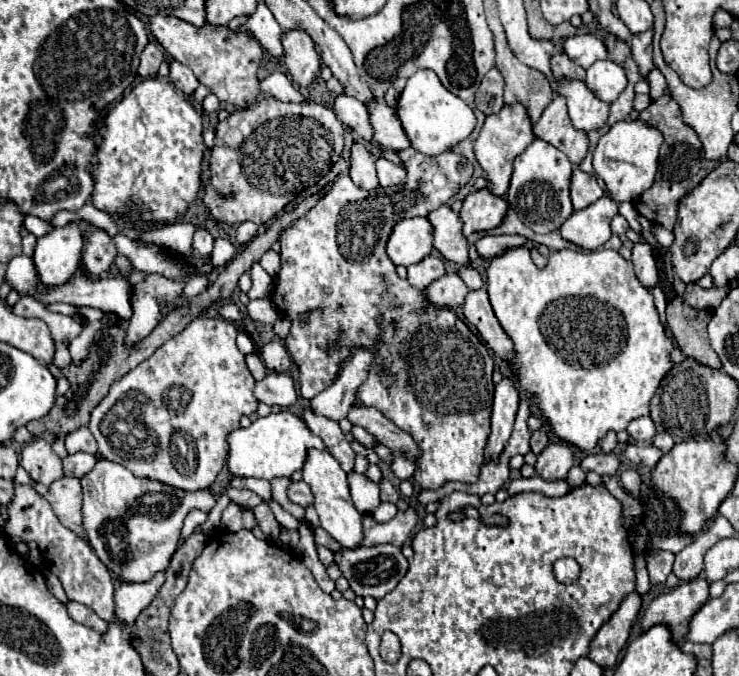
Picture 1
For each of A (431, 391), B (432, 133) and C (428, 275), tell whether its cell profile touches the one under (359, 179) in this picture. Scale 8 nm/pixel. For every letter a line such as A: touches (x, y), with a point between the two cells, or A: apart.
A: touches (359, 186)
B: apart
C: apart

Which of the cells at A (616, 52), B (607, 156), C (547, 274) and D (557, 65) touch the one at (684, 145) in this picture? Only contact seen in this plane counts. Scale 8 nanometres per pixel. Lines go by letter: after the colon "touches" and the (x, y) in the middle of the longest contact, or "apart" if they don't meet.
A: apart
B: touches (658, 154)
C: apart
D: apart

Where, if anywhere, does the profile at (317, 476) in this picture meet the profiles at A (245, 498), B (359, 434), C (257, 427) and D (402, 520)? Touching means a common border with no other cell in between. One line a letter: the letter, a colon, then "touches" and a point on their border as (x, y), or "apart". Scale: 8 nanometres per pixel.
A: apart
B: apart
C: touches (306, 453)
D: touches (362, 529)

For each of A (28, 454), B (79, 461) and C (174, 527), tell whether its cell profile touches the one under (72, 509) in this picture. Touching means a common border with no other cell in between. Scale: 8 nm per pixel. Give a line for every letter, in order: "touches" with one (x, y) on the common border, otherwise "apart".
A: touches (56, 480)
B: touches (73, 476)
C: touches (82, 510)

